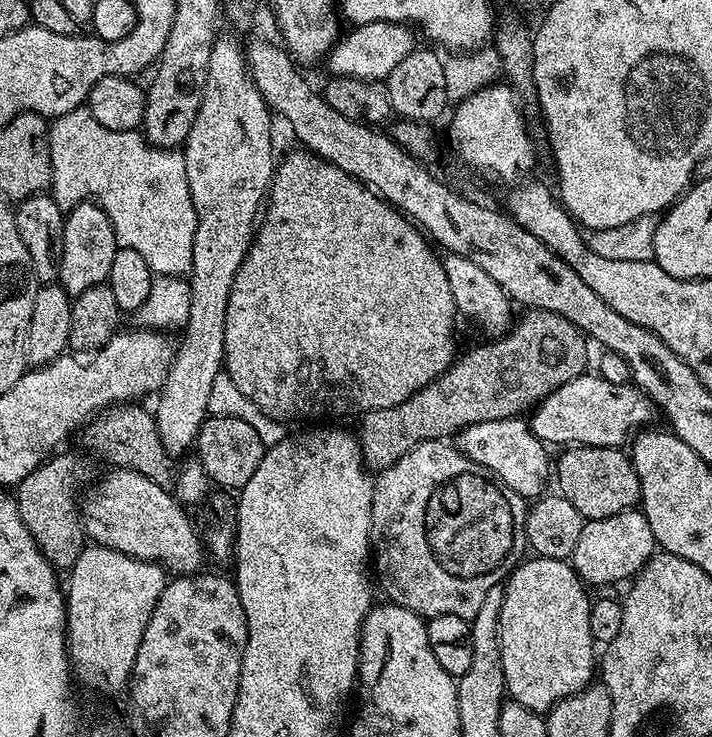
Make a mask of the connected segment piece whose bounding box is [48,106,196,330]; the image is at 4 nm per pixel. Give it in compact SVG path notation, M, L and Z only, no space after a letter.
M87 107L75 108L70 114L62 114L51 121L48 130L50 162L52 163L52 187L50 194L62 209L70 209L81 202L98 204L114 226L116 243L122 248L133 248L146 258L146 266L156 275L150 286L146 302L134 314L139 327L144 330L179 329L190 318L192 286L180 275L192 271L192 251L196 230L196 211L190 198L190 182L186 182L186 162L183 151L174 148L157 148L149 144L148 137L139 131L123 132L106 130L102 122L94 118Z

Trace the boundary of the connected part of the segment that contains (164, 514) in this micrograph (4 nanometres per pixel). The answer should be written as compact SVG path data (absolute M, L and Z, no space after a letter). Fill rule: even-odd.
M119 466L111 469L96 484L96 489L88 496L88 501L82 504L82 523L84 535L93 545L109 548L135 560L155 560L165 570L172 574L196 574L201 571L200 563L206 560L206 552L202 547L202 536L192 525L185 509L171 491L164 489L163 483L146 478L146 474L138 474L132 468Z

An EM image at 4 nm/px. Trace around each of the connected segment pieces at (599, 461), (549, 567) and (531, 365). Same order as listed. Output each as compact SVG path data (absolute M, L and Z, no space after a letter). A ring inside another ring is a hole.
M568 446L563 449L560 461L554 464L554 484L557 484L559 495L566 498L566 502L574 505L574 510L582 514L585 520L610 518L619 512L635 509L640 503L640 483L638 474L634 470L632 461L627 451L620 448L607 448L606 446Z
M545 556L528 558L517 564L503 585L503 589L500 645L504 687L507 695L515 703L526 706L532 712L547 713L548 709L553 708L562 698L578 694L593 683L598 652L595 652L597 649L590 634L592 600L590 595L588 596L589 589L569 561Z
M533 308L523 314L525 316L521 320L519 317L504 335L484 342L488 344L480 344L477 348L470 349L464 357L461 355L451 368L437 376L431 384L425 384L414 392L410 398L406 398L406 402L363 413L361 420L364 421L360 424L358 439L365 465L372 470L383 470L398 462L402 454L414 450L414 446L427 440L447 441L466 426L474 426L478 422L498 422L523 417L531 413L536 405L542 403L558 386L585 375L589 341L574 322L550 310Z

